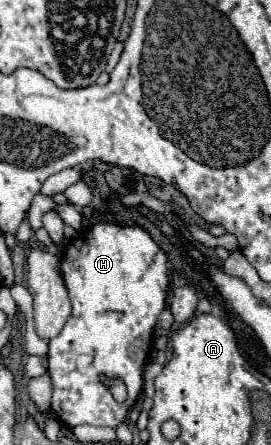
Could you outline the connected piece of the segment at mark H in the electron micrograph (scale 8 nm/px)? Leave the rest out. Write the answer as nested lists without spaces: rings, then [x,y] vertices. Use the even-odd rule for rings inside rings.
[[[99,222],[91,230],[75,238],[61,258],[61,272],[65,286],[69,290],[73,312],[61,330],[61,334],[49,340],[49,378],[53,382],[51,410],[59,412],[59,420],[67,426],[93,424],[117,428],[127,420],[131,406],[135,404],[143,386],[143,366],[151,348],[153,328],[159,314],[167,308],[167,256],[153,242],[149,232],[139,224],[121,226],[115,222]],[[101,374],[109,378],[119,378],[127,386],[127,400],[117,404],[109,392],[109,386],[99,380]]]

